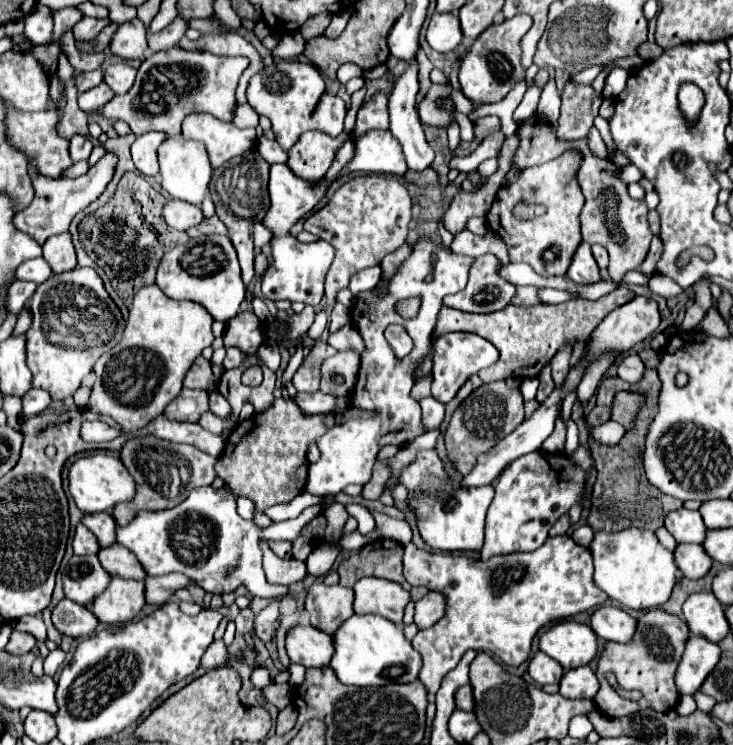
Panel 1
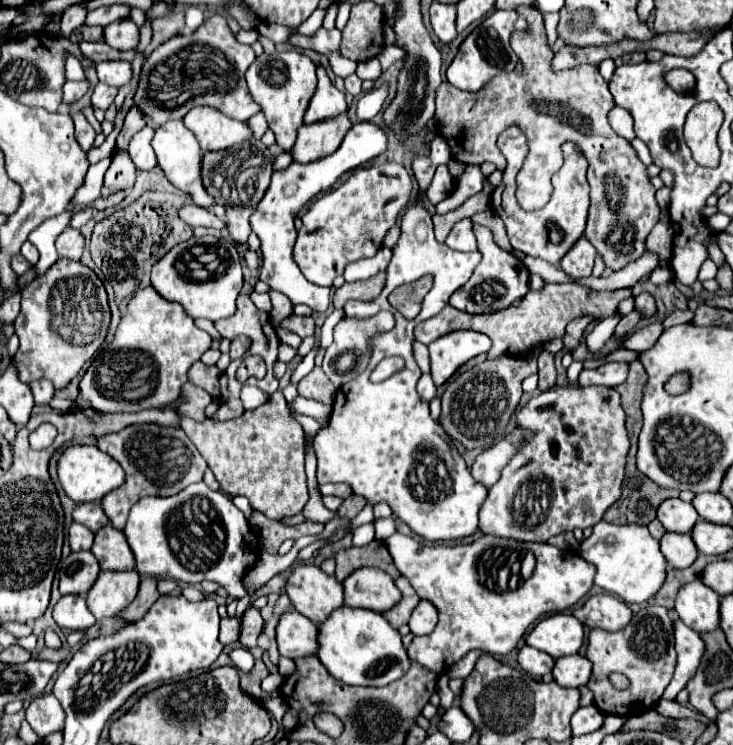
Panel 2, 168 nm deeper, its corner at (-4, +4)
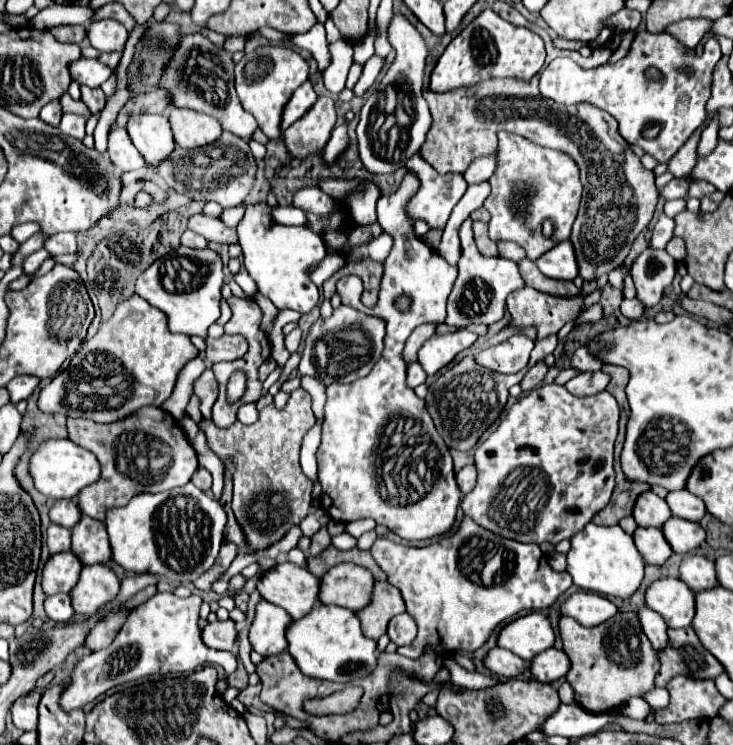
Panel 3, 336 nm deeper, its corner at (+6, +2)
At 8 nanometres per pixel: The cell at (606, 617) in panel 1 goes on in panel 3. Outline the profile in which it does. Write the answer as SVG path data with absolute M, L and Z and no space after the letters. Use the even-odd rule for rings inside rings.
M574 592L562 606L560 614L572 616L584 626L596 626L606 622L618 612L618 608L608 600L594 592Z

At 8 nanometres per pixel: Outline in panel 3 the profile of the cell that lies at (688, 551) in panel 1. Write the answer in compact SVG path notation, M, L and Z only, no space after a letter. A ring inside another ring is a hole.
M636 528L632 538L646 564L662 566L668 560L668 556L672 554L672 548L664 540L660 528Z

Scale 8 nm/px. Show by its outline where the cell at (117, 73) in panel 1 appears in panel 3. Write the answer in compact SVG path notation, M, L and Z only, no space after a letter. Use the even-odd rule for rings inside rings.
M78 58L76 62L68 64L68 70L70 70L72 80L90 88L98 88L112 74L112 70L100 60L88 60L88 58Z

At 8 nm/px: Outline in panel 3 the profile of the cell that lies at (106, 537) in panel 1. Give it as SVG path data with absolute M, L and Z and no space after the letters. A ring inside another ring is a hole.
M56 500L54 506L50 508L48 516L54 524L60 524L64 528L72 528L80 520L80 510L76 506L76 500Z

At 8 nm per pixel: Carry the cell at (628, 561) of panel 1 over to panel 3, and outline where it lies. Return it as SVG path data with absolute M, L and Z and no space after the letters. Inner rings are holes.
M590 522L570 540L570 550L566 554L566 572L582 590L590 590L602 596L628 598L638 590L644 578L644 562L632 542L632 536L626 534L620 526L596 526Z

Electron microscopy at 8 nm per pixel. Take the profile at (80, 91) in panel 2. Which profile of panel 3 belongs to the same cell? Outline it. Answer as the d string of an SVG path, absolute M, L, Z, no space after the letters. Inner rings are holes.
M58 100L56 102L48 102L42 108L42 112L40 112L40 120L44 120L50 126L58 126L60 124L60 118L62 118L62 106L60 106Z

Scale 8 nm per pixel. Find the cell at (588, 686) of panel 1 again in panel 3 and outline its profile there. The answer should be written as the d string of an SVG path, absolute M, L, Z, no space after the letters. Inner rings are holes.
M548 648L540 652L536 658L532 658L532 664L530 664L532 678L540 682L554 682L566 676L568 670L570 670L570 660L558 648Z

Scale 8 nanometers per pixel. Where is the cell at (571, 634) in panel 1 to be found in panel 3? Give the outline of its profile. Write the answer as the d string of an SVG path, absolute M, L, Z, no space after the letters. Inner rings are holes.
M530 612L526 616L520 616L506 624L496 644L500 648L506 648L520 656L522 660L532 660L536 654L540 654L546 648L554 646L554 630L548 622L548 618L540 612Z

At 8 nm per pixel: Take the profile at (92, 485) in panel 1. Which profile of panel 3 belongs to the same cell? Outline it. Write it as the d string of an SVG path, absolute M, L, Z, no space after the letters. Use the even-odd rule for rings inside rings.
M50 438L44 440L38 450L30 456L30 476L34 480L34 486L38 492L42 492L44 496L50 496L54 500L60 498L76 498L76 494L94 484L100 478L100 464L96 460L96 456L88 450L84 450L82 446L70 442L70 440L58 440L58 438Z

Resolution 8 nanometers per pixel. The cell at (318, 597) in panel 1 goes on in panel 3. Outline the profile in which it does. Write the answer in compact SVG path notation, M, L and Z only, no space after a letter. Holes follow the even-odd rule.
M284 562L264 572L256 588L264 600L284 608L294 620L298 620L318 602L320 582L306 568Z

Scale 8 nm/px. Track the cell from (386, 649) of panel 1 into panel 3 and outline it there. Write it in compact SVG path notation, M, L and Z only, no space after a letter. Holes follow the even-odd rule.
M316 604L304 618L292 620L286 632L288 654L298 664L300 672L310 678L330 682L352 682L368 676L378 664L376 642L366 638L360 630L360 620L348 608Z

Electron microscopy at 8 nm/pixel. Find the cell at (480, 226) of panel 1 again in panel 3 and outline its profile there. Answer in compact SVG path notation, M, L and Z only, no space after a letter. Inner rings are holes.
M466 218L460 226L460 242L462 242L462 256L458 262L458 278L454 282L452 294L448 298L448 316L444 324L464 328L468 324L494 324L502 320L506 310L506 296L524 286L518 264L506 258L486 258L478 252L474 238L472 238L472 220Z

